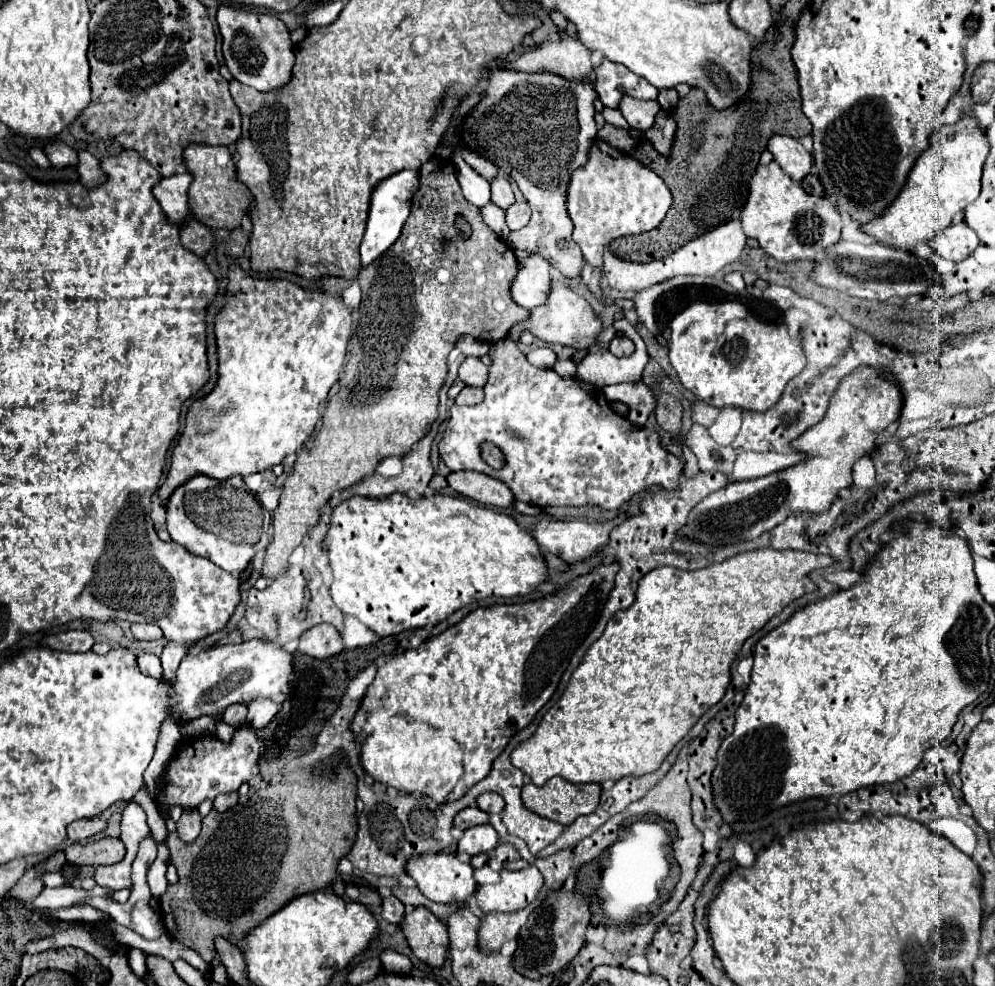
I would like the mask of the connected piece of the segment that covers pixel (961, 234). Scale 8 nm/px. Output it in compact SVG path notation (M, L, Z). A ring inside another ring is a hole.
M957 223L953 227L939 231L933 237L931 247L943 259L963 261L979 247L979 237L975 235L975 231L967 223Z

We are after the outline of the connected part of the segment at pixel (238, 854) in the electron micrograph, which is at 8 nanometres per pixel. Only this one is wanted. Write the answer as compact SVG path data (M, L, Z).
M345 765L331 769L329 775L323 771L319 777L303 769L297 773L293 791L283 793L283 799L279 801L251 797L247 803L235 805L225 813L211 811L203 817L201 833L193 843L183 843L177 833L171 833L167 837L167 847L171 851L171 863L177 867L179 881L169 885L165 895L159 899L167 933L211 963L215 937L225 937L233 945L239 945L251 929L261 925L291 899L325 889L333 883L337 877L339 859L349 853L357 833L355 785L355 775Z

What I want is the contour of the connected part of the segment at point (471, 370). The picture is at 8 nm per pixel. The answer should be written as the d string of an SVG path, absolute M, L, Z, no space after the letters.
M467 357L459 367L459 379L471 387L483 387L487 383L487 375L489 369L477 357Z

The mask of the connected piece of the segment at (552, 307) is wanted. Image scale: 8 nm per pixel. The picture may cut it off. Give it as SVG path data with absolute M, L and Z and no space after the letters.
M553 281L547 303L541 307L535 307L531 311L529 321L515 325L509 333L509 339L519 341L519 335L525 329L529 329L537 339L543 339L549 345L567 345L573 349L587 349L589 351L595 347L597 337L603 331L603 323L601 323L599 315L593 311L593 307L581 295L571 291L563 281Z

